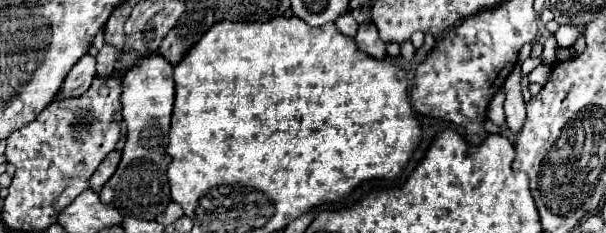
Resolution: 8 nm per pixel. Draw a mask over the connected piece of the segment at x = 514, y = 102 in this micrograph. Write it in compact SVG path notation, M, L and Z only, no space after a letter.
M520 65L514 67L510 77L504 83L506 91L506 125L514 137L518 137L518 131L522 129L522 121L526 121L526 105L522 99L522 89L520 89Z

